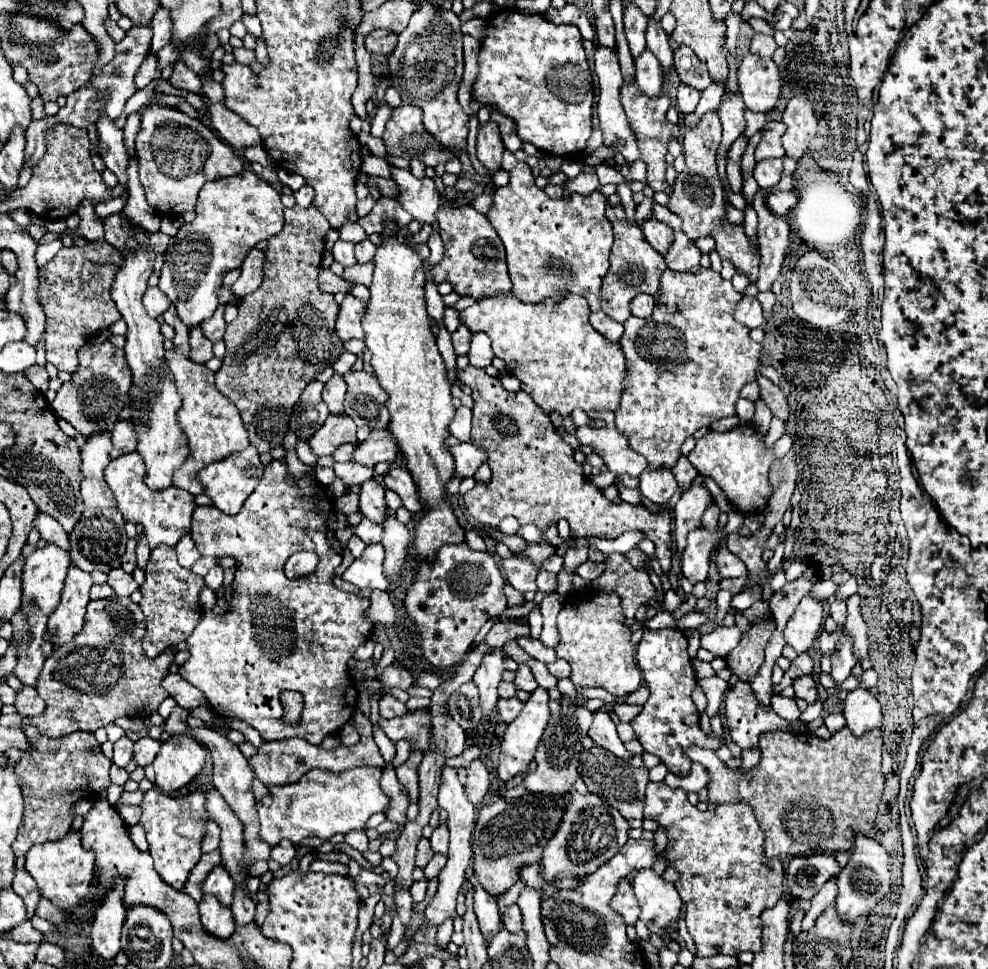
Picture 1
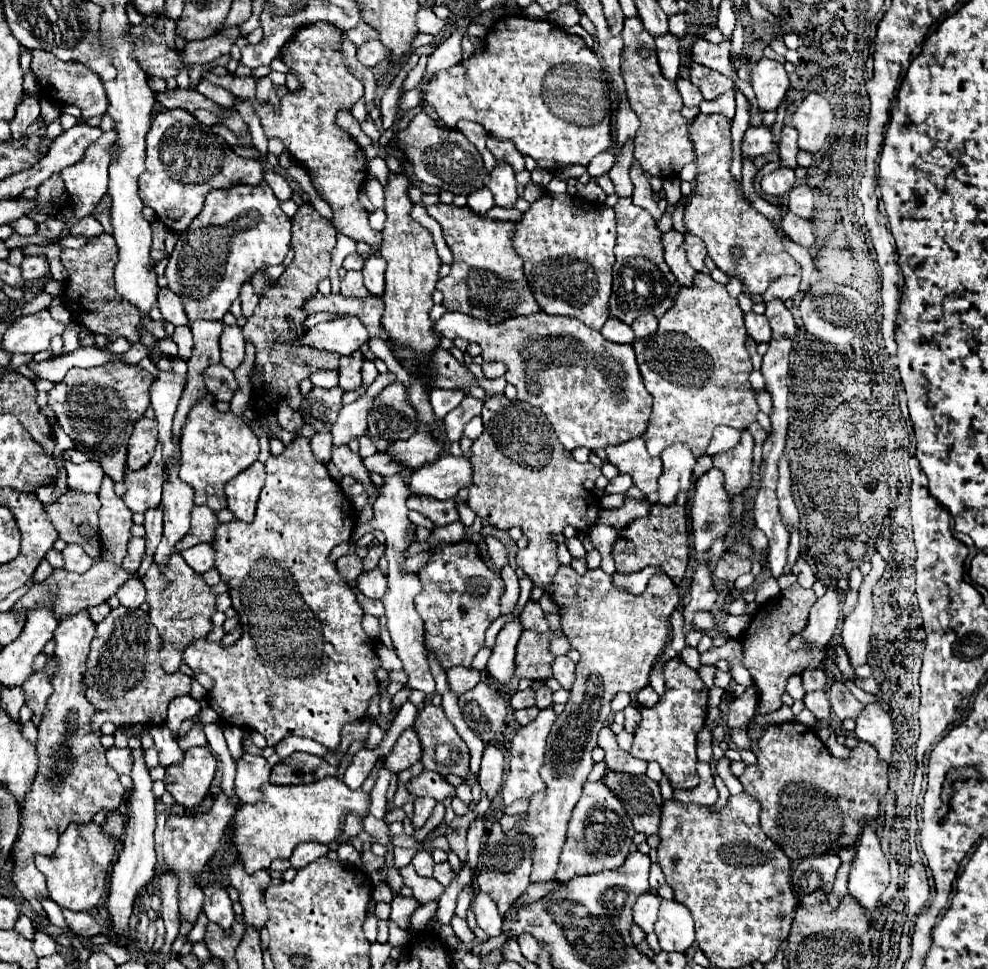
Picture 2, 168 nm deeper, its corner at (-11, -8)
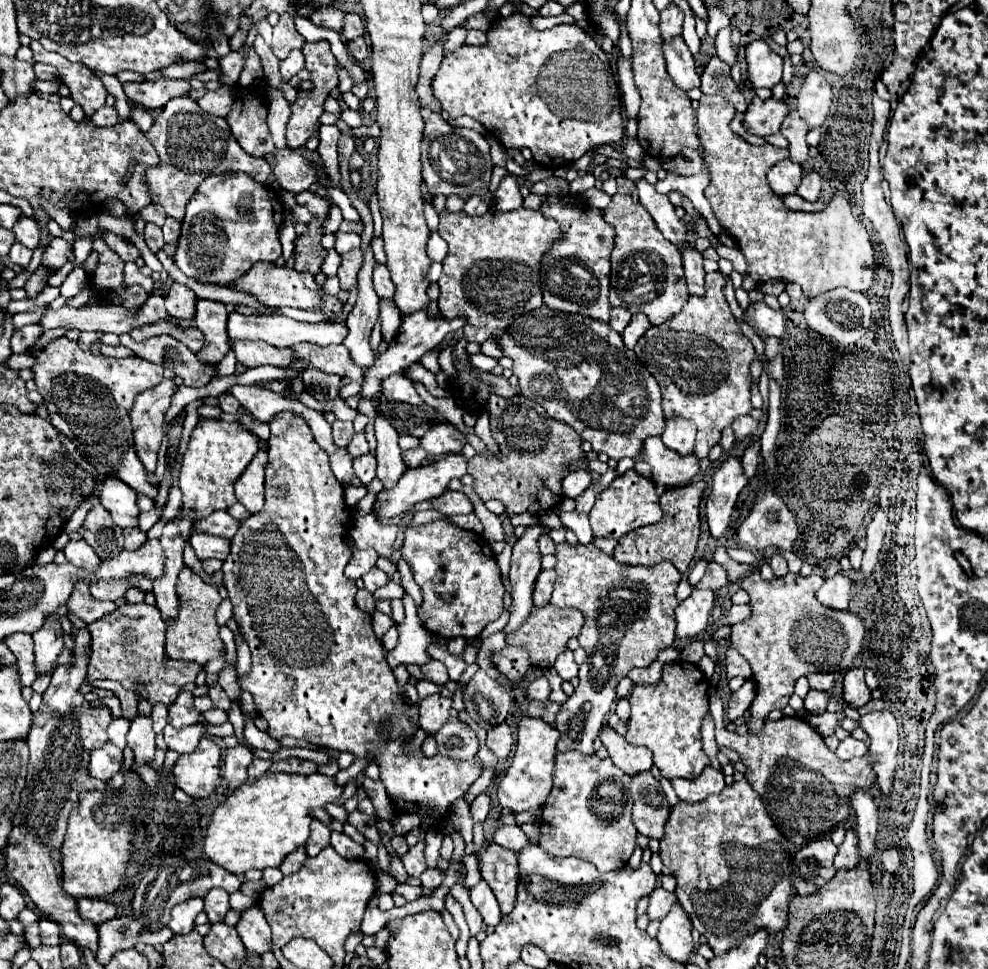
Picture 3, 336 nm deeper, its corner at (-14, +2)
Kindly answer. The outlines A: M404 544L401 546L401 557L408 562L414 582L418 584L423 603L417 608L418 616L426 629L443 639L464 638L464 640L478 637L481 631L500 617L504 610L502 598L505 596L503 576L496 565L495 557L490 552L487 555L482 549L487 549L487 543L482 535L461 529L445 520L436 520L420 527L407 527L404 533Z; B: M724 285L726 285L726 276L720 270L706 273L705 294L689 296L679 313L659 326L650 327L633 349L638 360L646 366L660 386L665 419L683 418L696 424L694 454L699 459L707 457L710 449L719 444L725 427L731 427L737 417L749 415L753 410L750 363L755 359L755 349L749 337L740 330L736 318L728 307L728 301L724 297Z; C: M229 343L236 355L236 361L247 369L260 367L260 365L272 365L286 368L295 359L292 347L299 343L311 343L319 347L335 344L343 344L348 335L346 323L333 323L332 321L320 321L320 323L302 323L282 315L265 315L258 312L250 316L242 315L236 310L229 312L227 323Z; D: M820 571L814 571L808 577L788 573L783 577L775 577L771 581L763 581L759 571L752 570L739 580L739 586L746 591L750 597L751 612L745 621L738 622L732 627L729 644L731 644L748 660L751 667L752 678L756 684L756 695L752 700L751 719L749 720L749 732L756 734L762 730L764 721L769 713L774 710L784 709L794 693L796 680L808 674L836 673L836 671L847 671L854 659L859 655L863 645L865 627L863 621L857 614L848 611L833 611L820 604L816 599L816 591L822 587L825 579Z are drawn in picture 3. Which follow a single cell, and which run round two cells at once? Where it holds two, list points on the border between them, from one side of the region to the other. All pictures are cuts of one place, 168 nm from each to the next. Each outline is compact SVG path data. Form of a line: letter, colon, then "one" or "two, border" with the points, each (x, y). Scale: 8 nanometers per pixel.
A: one
B: one
C: two, border (231, 344), (239, 339), (247, 339), (265, 341), (273, 346), (291, 348)
D: one

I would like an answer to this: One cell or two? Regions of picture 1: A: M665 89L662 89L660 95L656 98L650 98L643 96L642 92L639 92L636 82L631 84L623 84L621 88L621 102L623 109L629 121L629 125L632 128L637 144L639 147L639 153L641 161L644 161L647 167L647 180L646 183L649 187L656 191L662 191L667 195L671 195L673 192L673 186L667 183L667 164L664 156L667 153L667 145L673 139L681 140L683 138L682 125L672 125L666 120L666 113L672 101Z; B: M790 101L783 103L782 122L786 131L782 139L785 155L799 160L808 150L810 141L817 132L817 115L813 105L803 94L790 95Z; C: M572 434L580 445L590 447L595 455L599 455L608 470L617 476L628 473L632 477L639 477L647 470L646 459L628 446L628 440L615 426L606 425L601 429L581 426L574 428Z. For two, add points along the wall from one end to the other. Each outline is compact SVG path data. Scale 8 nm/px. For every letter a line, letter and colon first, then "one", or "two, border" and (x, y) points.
A: one
B: one
C: one

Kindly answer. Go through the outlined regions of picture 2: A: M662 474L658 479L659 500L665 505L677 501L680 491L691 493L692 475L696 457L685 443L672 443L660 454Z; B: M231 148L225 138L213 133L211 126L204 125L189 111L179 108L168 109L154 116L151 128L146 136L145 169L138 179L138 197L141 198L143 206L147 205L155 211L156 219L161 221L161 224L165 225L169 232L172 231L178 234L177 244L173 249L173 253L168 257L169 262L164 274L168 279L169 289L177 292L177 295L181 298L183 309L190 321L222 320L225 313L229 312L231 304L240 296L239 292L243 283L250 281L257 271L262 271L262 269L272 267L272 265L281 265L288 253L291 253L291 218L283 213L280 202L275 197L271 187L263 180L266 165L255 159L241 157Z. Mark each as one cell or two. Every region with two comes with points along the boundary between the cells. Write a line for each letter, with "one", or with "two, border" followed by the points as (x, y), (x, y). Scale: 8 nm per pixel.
A: one
B: two, border (263, 181), (213, 188), (204, 197), (200, 210), (188, 227), (177, 233)

